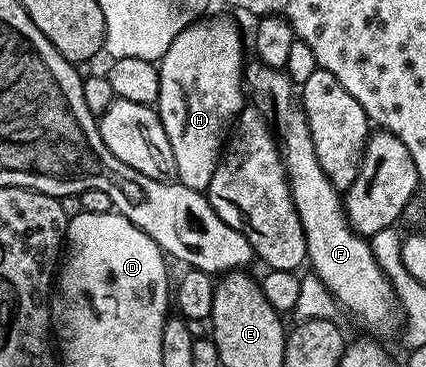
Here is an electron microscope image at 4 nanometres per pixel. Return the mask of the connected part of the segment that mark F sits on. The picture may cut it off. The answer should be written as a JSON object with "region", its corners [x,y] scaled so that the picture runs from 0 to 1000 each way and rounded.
{"region":[[[603,180],[585,183],[577,196],[577,218],[610,251],[622,251],[629,262],[648,270],[648,294],[657,302],[657,360],[653,349],[653,381],[662,395],[662,422],[667,428],[667,460],[676,469],[676,501],[685,510],[685,548],[700,572],[700,589],[709,605],[709,621],[718,638],[718,670],[723,673],[721,717],[732,719],[730,738],[754,768],[770,782],[779,807],[817,839],[866,894],[871,913],[883,921],[904,921],[920,902],[937,896],[944,883],[944,853],[934,837],[930,796],[911,763],[911,749],[894,736],[887,714],[873,689],[871,662],[845,635],[826,621],[817,589],[808,578],[808,548],[800,526],[789,520],[786,507],[775,496],[746,447],[746,420],[737,414],[737,376],[728,371],[728,343],[714,308],[714,289],[704,281],[697,243],[690,237],[683,213],[667,191]]]}

